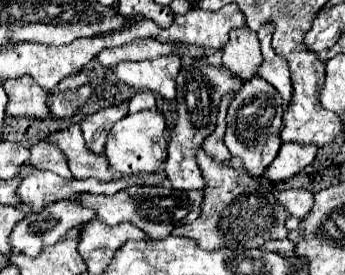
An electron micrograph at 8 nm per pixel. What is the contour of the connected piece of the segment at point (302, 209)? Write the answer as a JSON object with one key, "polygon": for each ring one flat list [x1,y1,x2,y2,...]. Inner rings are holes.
{"polygon":[[304,189,280,191,280,193,276,193,276,197,282,205,286,205,286,209,292,213,292,217,298,217,298,219,304,219,304,215,312,209,312,203,314,203,312,193,304,191]]}

